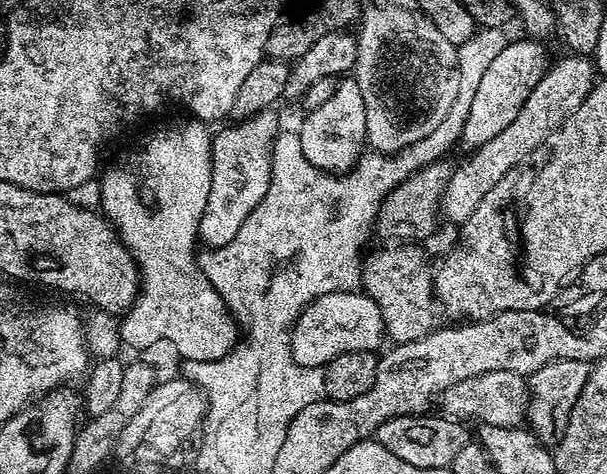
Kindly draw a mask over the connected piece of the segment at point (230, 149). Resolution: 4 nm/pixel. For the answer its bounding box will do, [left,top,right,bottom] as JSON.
[199,109,277,248]

